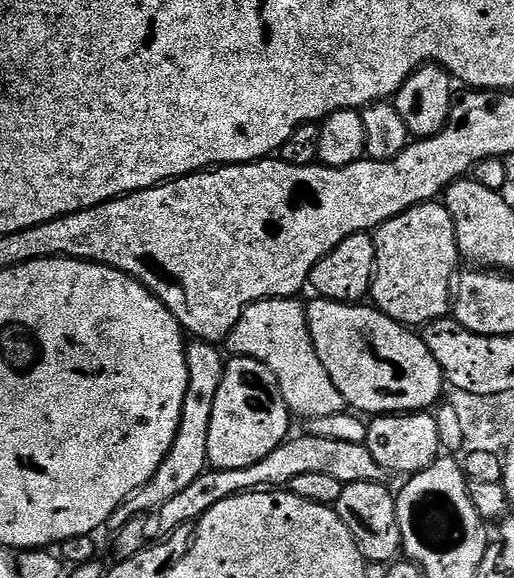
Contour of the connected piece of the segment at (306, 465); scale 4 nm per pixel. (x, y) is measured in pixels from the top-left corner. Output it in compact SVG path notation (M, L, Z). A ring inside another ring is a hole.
M326 437L289 438L278 446L262 462L252 467L242 468L240 471L222 471L221 469L208 469L186 487L181 494L170 499L169 503L157 510L160 517L161 538L166 538L178 527L193 524L202 515L224 499L232 498L235 494L253 492L259 489L280 489L289 486L298 475L322 474L339 482L383 482L386 471L376 463L367 444L352 443L342 439L336 441Z

